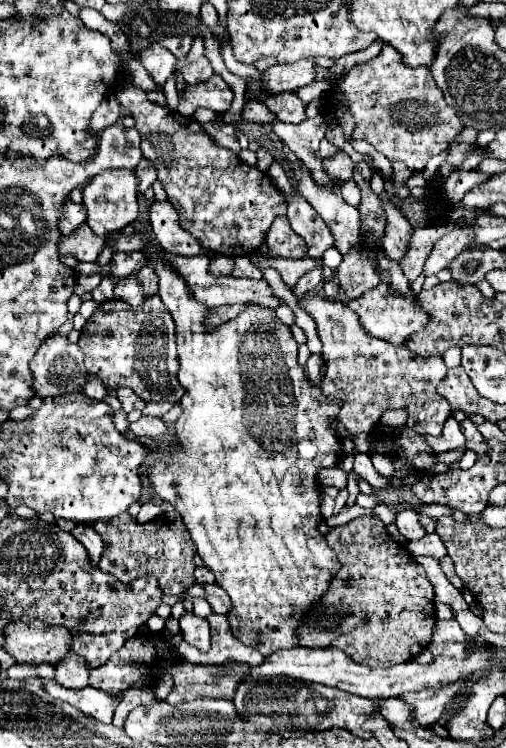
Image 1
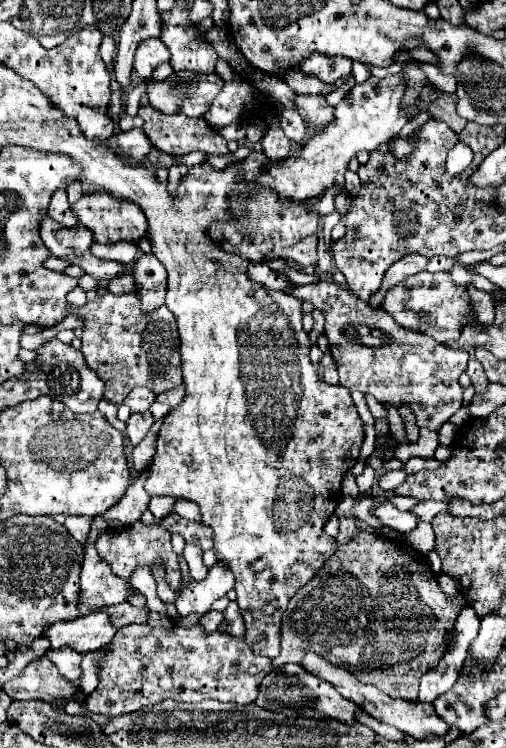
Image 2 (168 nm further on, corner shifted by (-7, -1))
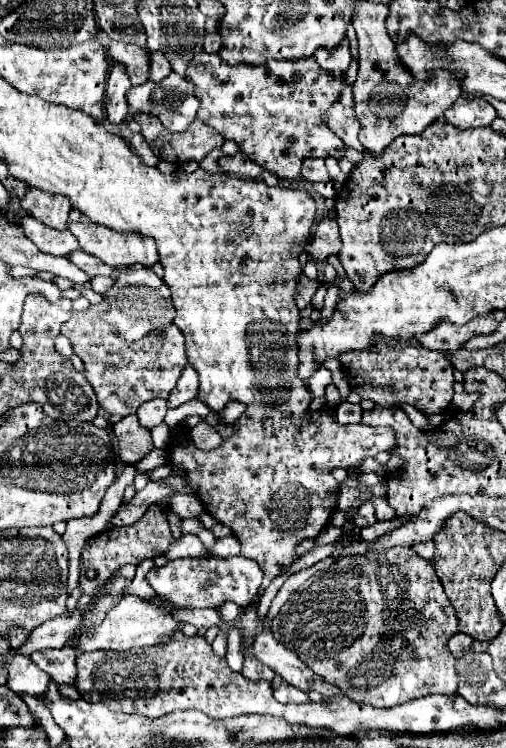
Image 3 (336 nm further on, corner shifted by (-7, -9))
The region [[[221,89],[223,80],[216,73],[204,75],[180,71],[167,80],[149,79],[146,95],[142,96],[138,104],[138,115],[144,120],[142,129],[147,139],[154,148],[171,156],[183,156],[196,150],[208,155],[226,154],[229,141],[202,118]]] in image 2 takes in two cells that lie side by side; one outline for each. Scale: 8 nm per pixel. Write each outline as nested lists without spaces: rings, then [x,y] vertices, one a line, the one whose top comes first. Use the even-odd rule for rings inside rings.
[[[180,71],[167,80],[155,81],[149,79],[147,82],[147,99],[155,108],[166,116],[172,114],[184,114],[193,118],[200,118],[207,113],[210,108],[211,102],[218,96],[219,92],[223,89],[223,80],[216,73],[191,73],[190,71]]]
[[[147,95],[142,96],[138,105],[138,115],[144,120],[142,129],[147,135],[147,139],[151,141],[151,144],[157,150],[171,154],[171,156],[183,156],[183,154],[186,155],[196,150],[206,152],[208,155],[224,155],[228,152],[227,146],[229,141],[220,134],[220,131],[215,131],[202,117],[193,118],[184,114],[166,116],[165,113],[161,113],[153,108],[147,99]]]

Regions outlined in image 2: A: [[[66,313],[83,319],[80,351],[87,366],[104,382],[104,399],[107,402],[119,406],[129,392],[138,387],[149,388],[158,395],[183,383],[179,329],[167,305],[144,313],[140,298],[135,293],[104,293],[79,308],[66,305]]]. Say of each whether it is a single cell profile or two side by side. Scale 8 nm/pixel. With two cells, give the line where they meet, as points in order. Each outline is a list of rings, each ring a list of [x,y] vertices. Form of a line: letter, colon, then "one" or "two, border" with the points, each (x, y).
A: one

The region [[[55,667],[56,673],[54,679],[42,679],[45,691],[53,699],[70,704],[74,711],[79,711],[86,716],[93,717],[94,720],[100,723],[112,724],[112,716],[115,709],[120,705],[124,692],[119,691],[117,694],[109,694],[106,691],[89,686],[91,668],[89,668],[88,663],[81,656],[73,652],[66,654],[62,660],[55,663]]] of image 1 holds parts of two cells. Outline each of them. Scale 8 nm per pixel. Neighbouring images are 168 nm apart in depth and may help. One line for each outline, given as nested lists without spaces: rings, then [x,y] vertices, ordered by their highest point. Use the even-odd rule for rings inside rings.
[[[73,652],[66,654],[62,660],[55,663],[55,681],[66,689],[89,687],[90,672],[88,663]]]
[[[44,678],[45,691],[53,699],[70,704],[74,711],[93,717],[94,720],[103,724],[112,724],[112,716],[115,709],[120,705],[124,692],[109,694],[96,687],[83,687],[77,689],[66,689],[60,686],[55,679]]]

